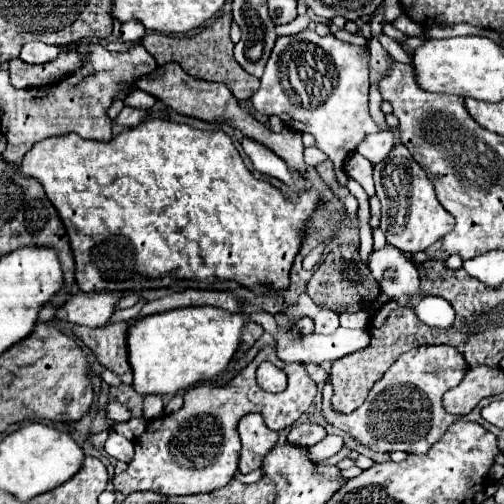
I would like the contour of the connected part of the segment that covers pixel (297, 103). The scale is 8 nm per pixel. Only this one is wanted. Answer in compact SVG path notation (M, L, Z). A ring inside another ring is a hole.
M304 30L304 32L298 32L298 34L292 34L292 36L280 36L274 44L274 50L266 62L266 68L264 68L264 74L260 78L260 90L250 98L254 110L270 116L270 114L276 114L282 118L282 122L296 130L296 132L310 132L314 134L316 138L316 146L326 152L334 164L334 174L336 174L336 182L340 186L346 186L348 178L344 174L344 160L346 156L356 150L358 142L362 142L368 134L374 134L374 132L380 132L380 126L372 120L370 112L368 112L368 88L370 88L370 82L368 82L368 48L366 46L354 46L354 44L348 44L348 42L342 42L338 40L336 36L318 36L314 30ZM304 50L308 50L308 56L306 58L314 58L314 82L308 84L308 86L314 86L312 92L308 92L308 98L300 98L292 86L288 84L288 64L290 60L296 60L300 64L300 58L304 58Z

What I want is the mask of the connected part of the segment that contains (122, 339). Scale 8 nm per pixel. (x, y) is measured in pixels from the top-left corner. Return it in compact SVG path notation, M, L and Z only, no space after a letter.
M130 322L110 324L104 328L86 328L86 326L74 326L74 336L82 340L96 360L112 370L124 384L132 382L132 370L126 358L126 330Z

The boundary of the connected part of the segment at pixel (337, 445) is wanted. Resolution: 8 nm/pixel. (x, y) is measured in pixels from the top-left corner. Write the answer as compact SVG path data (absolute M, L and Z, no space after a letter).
M326 436L324 440L320 440L318 444L314 444L308 452L308 458L312 458L314 462L320 462L320 460L326 460L330 456L334 456L340 448L342 448L342 438L340 436Z

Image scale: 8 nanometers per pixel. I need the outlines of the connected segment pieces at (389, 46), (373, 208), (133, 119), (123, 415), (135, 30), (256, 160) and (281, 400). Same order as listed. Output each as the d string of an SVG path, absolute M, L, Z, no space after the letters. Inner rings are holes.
M381 34L379 41L385 50L398 62L412 65L412 57L405 53L401 45L394 39Z
M372 196L370 198L370 228L376 230L380 224L380 202L378 202L378 196Z
M122 108L122 112L116 116L114 124L124 126L124 128L132 128L136 124L140 124L140 120L146 116L144 110L136 110L136 108Z
M116 400L106 406L106 414L110 420L116 420L116 422L128 422L130 420L130 410L126 406L120 406Z
M130 20L130 22L122 24L122 40L124 40L126 44L138 42L144 34L146 34L146 28L144 28L142 22L138 22L138 20Z
M248 138L242 140L242 148L250 156L250 160L258 172L262 172L266 176L274 176L286 184L292 184L292 176L286 168L286 162L282 162L282 158L278 158L272 150L268 150L260 142L256 144L254 140L248 140Z
M266 346L258 356L236 374L226 386L198 384L184 394L184 406L174 414L164 414L148 422L146 432L136 438L136 456L122 474L116 474L112 484L124 496L138 490L152 490L164 496L202 494L226 486L238 470L240 438L238 420L248 412L258 412L266 418L268 428L282 430L292 426L312 404L316 384L308 378L302 364L286 364L278 360L276 348ZM262 362L272 362L288 376L288 388L280 394L264 392L256 384L256 368Z

